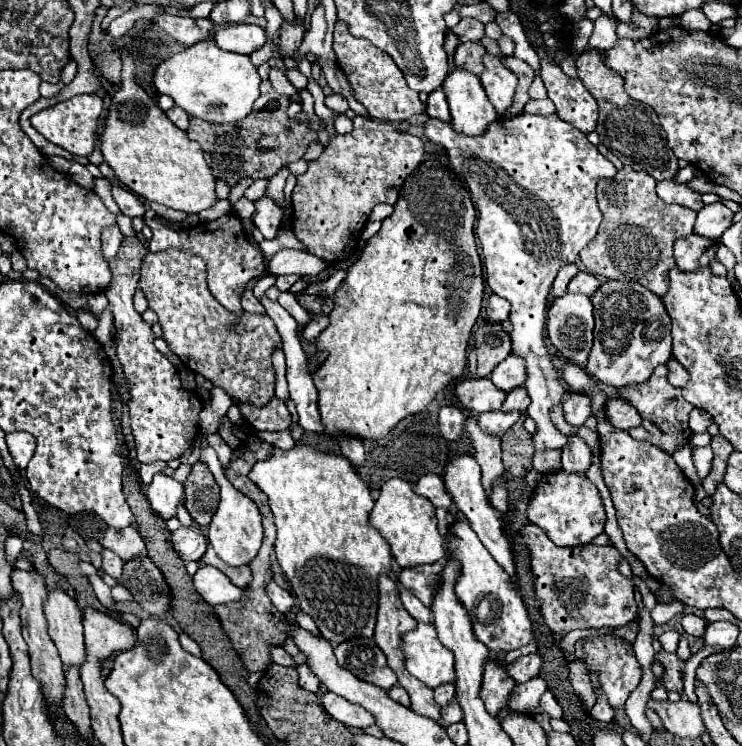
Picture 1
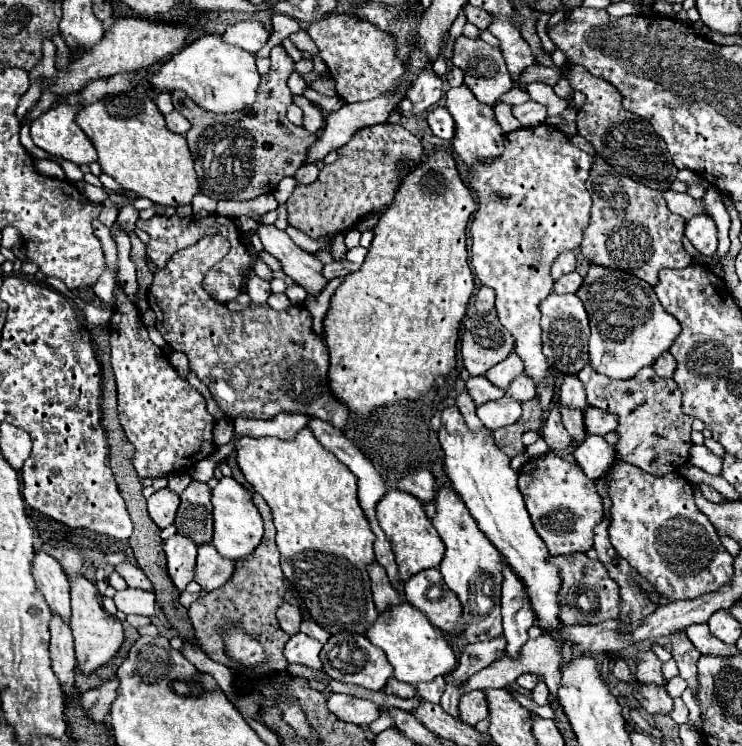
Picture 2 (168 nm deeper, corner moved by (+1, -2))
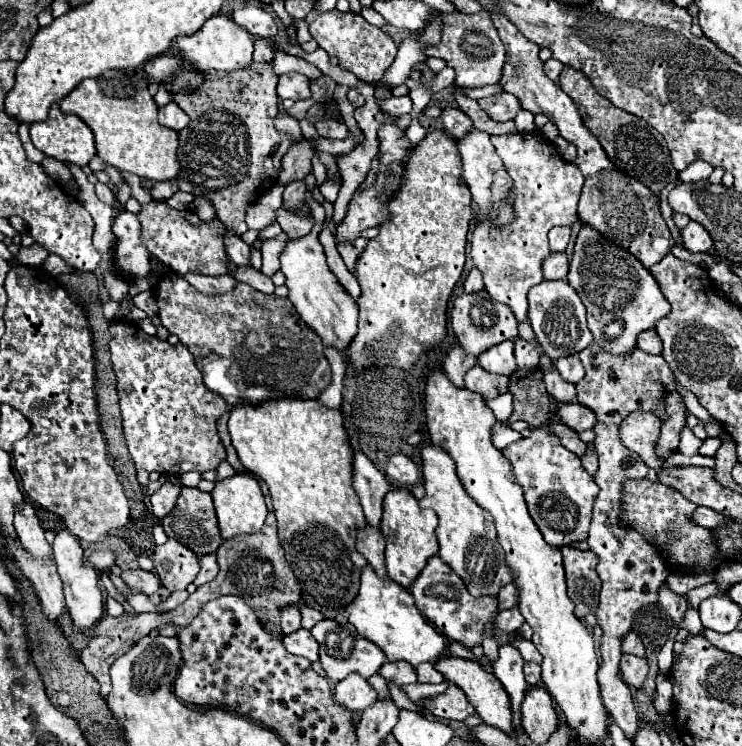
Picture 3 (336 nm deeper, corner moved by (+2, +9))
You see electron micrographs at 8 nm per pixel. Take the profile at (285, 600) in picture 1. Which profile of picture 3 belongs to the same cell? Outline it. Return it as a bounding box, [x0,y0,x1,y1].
[281,607,301,635]

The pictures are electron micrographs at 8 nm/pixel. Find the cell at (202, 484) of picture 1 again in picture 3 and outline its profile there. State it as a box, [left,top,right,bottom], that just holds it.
[161,487,223,559]

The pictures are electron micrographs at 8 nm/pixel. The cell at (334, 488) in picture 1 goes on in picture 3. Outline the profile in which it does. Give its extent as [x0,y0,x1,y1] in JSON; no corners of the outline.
[229,399,367,621]

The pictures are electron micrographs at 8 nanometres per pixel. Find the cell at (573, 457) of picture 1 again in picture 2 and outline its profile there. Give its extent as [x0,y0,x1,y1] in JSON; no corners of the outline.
[560,406,588,446]

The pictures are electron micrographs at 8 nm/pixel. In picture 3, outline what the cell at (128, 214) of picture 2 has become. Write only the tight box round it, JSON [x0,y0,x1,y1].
[113,211,151,279]

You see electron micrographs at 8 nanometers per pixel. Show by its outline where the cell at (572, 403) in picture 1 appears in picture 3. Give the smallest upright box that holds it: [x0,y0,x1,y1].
[555,355,585,383]

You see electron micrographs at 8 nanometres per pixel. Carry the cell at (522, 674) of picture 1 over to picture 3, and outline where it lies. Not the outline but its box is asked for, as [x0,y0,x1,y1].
[525,663,541,687]

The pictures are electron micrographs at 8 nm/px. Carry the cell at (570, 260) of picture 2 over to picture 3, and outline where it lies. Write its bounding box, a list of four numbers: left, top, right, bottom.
[549,227,571,253]

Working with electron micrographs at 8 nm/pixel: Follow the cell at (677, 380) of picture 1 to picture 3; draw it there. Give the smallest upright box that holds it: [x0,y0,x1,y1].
[637,329,661,355]

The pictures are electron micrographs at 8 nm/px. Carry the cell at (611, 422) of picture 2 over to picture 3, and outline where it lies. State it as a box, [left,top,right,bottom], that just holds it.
[557,401,593,433]

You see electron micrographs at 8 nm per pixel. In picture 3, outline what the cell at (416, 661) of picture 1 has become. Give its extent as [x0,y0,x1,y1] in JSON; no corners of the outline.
[345,565,447,667]

